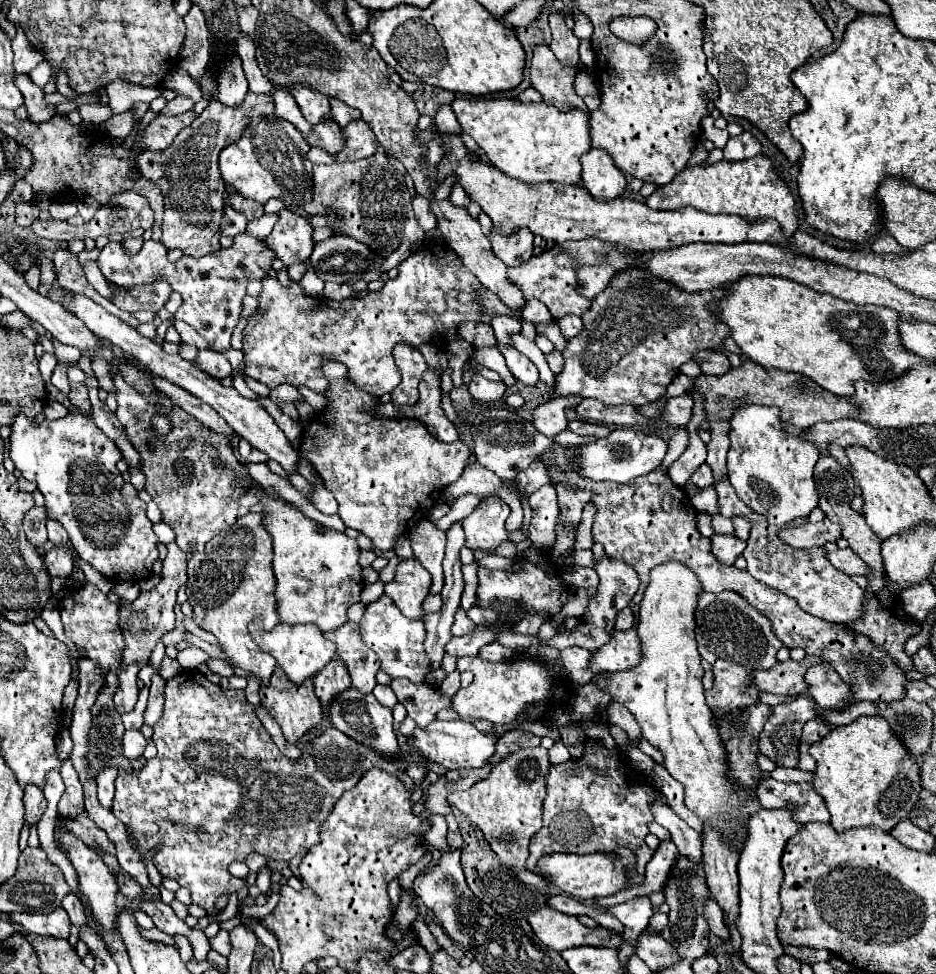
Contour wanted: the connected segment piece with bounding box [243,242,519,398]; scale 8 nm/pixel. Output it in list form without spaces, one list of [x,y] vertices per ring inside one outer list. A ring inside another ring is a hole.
[[[441,242],[421,244],[399,264],[399,276],[395,280],[387,280],[381,290],[361,298],[341,302],[313,298],[299,288],[299,282],[291,282],[285,288],[277,278],[263,278],[261,284],[263,290],[257,308],[263,312],[251,316],[245,326],[245,374],[269,388],[293,384],[305,386],[321,396],[329,390],[329,380],[321,370],[325,360],[345,364],[347,380],[379,398],[385,392],[393,392],[401,380],[401,372],[391,354],[397,342],[413,346],[433,342],[445,346],[451,336],[457,336],[457,322],[491,322],[495,314],[519,318],[519,314],[509,312],[497,296],[485,292],[479,280],[471,272],[465,272],[461,260]],[[425,264],[429,272],[425,272]],[[481,308],[485,314],[481,314]]]

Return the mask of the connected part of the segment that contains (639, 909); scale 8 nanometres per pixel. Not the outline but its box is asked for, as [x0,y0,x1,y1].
[607,896,653,948]

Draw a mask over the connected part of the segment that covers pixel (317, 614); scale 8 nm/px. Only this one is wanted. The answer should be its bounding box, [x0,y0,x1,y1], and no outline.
[241,478,363,632]

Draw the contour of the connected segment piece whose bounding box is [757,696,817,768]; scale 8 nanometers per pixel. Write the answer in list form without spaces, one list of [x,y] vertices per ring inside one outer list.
[[[795,696],[793,702],[773,708],[757,746],[763,756],[769,756],[777,766],[797,768],[799,764],[799,738],[807,720],[815,718],[815,700],[809,696]]]

